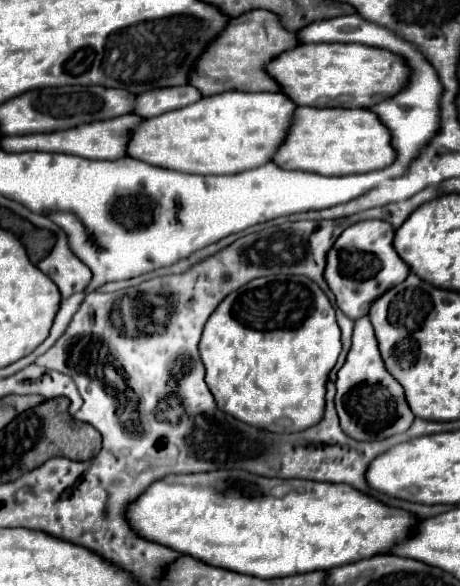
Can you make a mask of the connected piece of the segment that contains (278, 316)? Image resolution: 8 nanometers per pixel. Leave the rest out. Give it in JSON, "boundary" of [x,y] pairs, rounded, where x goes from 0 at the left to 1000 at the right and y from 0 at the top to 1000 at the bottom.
{"boundary":[[[580,469],[541,480],[498,500],[446,551],[433,585],[450,630],[446,650],[480,701],[520,718],[585,732],[593,739],[637,739],[698,718],[707,698],[707,654],[733,619],[741,582],[728,527],[711,503],[663,469]]]}

